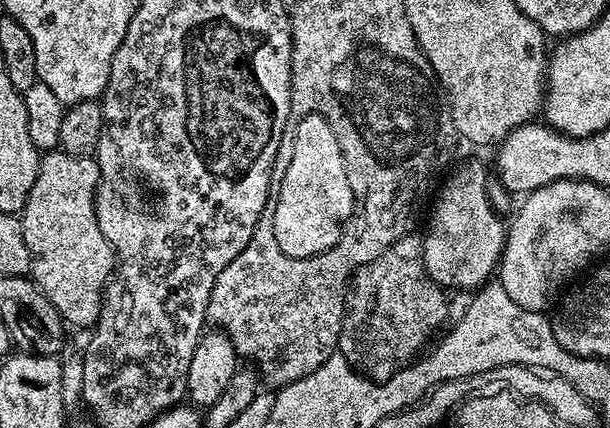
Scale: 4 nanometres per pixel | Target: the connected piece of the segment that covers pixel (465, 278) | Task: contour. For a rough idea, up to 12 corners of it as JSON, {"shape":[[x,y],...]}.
{"shape":[[479,160],[443,184],[423,265],[478,290],[503,259],[505,224]]}

